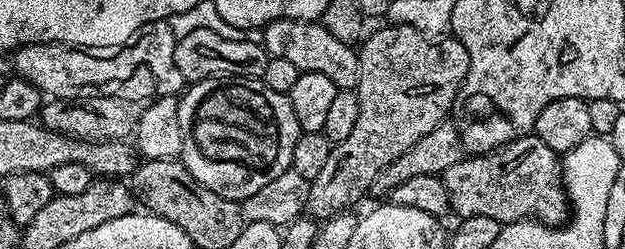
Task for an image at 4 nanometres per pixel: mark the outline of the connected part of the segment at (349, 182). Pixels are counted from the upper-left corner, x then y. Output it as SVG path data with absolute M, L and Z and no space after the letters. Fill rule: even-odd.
M382 24L378 31L367 33L364 41L357 47L358 52L358 99L360 100L360 116L356 120L356 128L339 142L330 147L330 155L320 171L310 183L306 210L309 217L315 220L335 218L337 214L349 211L363 197L370 193L372 180L392 164L420 136L428 136L432 128L451 117L458 89L468 76L470 61L464 44L460 44L453 36L442 36L435 40L431 35L416 32L416 28Z

